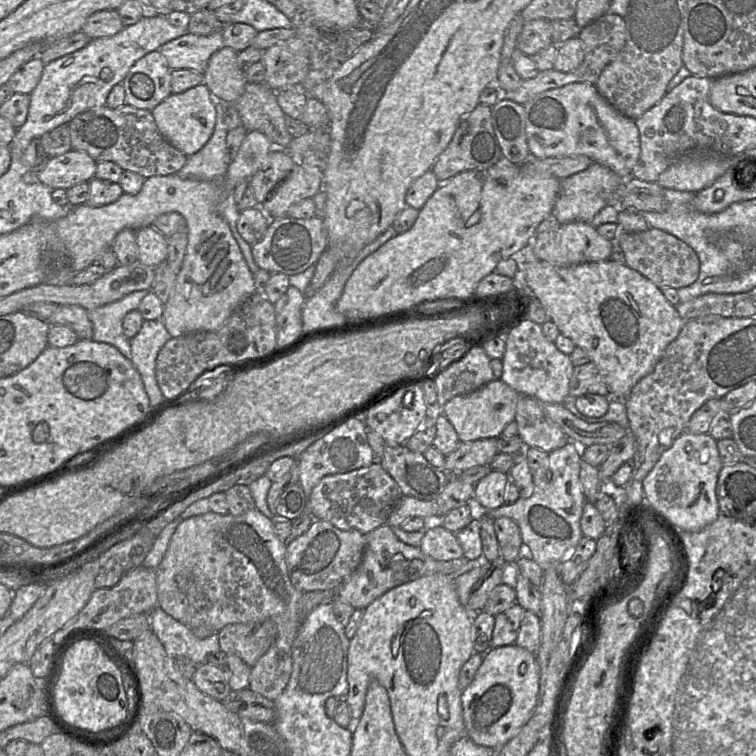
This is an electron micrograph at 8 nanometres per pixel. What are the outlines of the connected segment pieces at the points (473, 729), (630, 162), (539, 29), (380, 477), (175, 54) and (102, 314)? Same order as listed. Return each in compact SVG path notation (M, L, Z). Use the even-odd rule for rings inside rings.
M515 643L491 648L474 679L461 693L466 736L477 745L499 749L531 718L539 688L540 666L536 653Z
M571 83L544 91L524 105L525 129L531 158L546 159L584 155L610 168L623 181L631 178L640 157L639 130L635 120L612 107L591 83Z
M544 19L525 22L517 38L517 49L532 56L553 45L550 21Z
M379 461L350 472L326 475L313 488L308 502L311 513L340 530L357 530L363 534L387 523L388 517L402 496L395 480Z
M222 31L208 36L188 32L165 43L158 50L171 70L192 69L204 74L212 54L224 47Z
M135 291L118 301L87 310L93 326L92 340L113 345L131 360L130 339L123 333L123 319L127 313L138 310L142 299L150 291Z

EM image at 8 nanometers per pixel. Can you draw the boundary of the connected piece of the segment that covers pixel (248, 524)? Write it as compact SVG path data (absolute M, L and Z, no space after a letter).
M256 507L251 508L245 513L237 516L231 515L230 513L220 515L210 511L203 515L190 517L184 520L177 527L176 531L171 537L168 549L161 563L156 568L158 598L157 606L162 608L174 619L185 624L191 629L199 626L205 626L214 632L219 632L224 626L228 624L251 622L256 623L262 622L268 618L272 618L276 621L278 625L278 636L273 644L270 646L270 648L267 650L267 652L257 660L254 666L251 667L250 682L248 686L252 691L272 701L274 701L281 695L290 679L290 675L292 672L292 644L302 624L302 622L299 621L298 602L303 592L297 590L290 580L285 560L286 547L287 543L282 541L275 533L274 522L267 516L263 515Z

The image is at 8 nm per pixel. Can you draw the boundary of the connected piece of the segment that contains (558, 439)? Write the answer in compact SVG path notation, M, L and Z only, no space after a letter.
M520 396L514 421L524 447L535 447L549 453L565 446L570 439L547 418L541 404L533 398Z

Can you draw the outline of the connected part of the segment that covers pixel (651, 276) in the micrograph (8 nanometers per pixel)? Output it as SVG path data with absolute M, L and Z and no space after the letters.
M653 227L642 232L619 232L618 242L628 267L636 270L659 288L676 290L691 285L699 276L699 258L695 251L675 236Z

